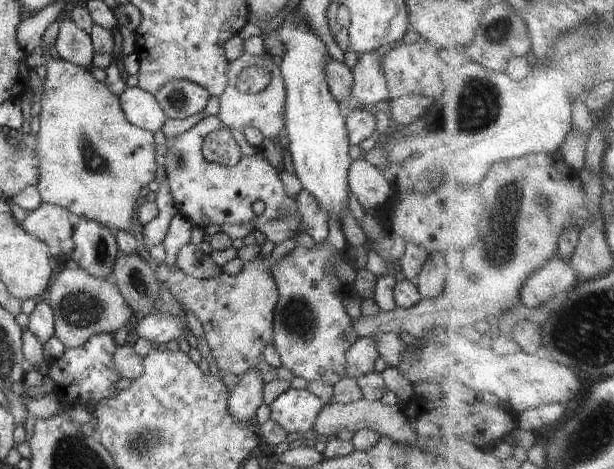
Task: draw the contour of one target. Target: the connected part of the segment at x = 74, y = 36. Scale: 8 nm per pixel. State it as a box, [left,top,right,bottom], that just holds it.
[55,19,95,68]

